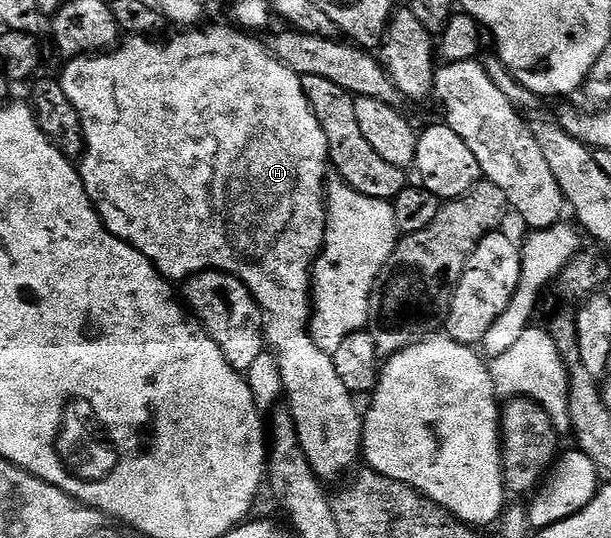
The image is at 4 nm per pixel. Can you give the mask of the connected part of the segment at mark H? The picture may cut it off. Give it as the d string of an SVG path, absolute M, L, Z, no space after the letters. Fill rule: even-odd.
M207 25L199 26L197 29L182 29L179 30L179 35L174 35L171 39L166 39L163 43L157 43L159 40L154 37L147 37L144 35L135 35L127 38L125 41L119 42L109 53L91 53L88 55L80 55L69 60L70 63L63 69L62 75L60 74L60 82L64 89L66 96L70 98L70 103L73 104L78 110L79 116L84 120L84 135L88 142L84 147L84 154L80 159L80 174L82 183L86 187L86 191L91 197L96 197L96 206L99 215L102 216L103 223L109 231L116 236L117 239L124 240L125 243L130 243L140 253L144 253L144 257L148 257L150 262L157 267L161 275L165 275L171 281L185 281L190 276L200 273L201 271L226 271L230 275L236 276L240 281L244 281L244 285L248 290L254 294L254 300L258 302L258 306L262 308L265 318L268 322L266 327L265 342L270 342L269 350L273 352L278 360L278 368L282 374L282 390L288 396L290 395L290 403L288 403L288 410L294 415L294 419L298 423L298 436L300 437L301 444L304 445L304 453L308 457L308 461L312 465L312 469L318 474L319 479L329 481L334 479L337 475L342 475L354 462L359 462L362 454L362 420L364 418L363 412L358 411L355 396L346 388L344 381L340 381L340 373L336 373L336 365L334 364L333 354L329 350L325 351L320 344L317 343L315 336L311 331L312 320L312 276L315 271L315 263L319 256L322 254L323 247L326 244L327 235L327 220L328 220L328 178L326 174L332 171L332 148L330 145L330 137L326 134L326 128L322 125L322 120L318 117L318 112L314 110L314 104L306 96L306 88L304 86L303 76L299 75L293 70L289 63L285 63L282 59L278 59L274 55L273 50L269 46L266 47L258 39L253 39L253 34L247 33L245 30L239 29L237 26L229 25L230 27L206 27Z

